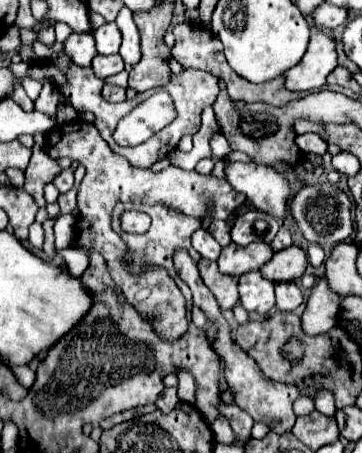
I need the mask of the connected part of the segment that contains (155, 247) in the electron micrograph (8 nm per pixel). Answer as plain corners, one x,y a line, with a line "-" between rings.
119,201
117,205
115,205
115,209
113,211
123,211
123,209
141,209
143,213
147,213
149,217
151,217
151,227
149,227
149,231
145,233
145,235
127,235
127,233
123,233
123,229
121,229
121,225
119,225
119,221
115,223
115,225
111,225
121,237
125,237
125,241
127,241
127,245
129,245
129,249
131,249
131,255
135,255
135,253
139,253
141,257
145,257
147,255
147,259
145,261
149,261
149,263
153,263
153,265
161,265
161,267
165,267
167,271
169,271
169,275
175,279
175,283
177,283
177,287
181,289
181,293
183,293
183,297
185,297
185,301
187,301
187,311
191,311
191,291
189,291
189,287
181,281
181,277
177,275
177,271
175,271
175,267
173,267
173,251
175,249
179,249
179,247
183,247
183,249
189,249
191,247
191,235
201,227
201,219
199,217
191,217
191,215
185,215
185,213
181,213
181,211
177,211
177,209
173,209
173,207
167,207
167,205
163,205
163,203
155,203
155,205
141,205
141,203
125,203
125,201

